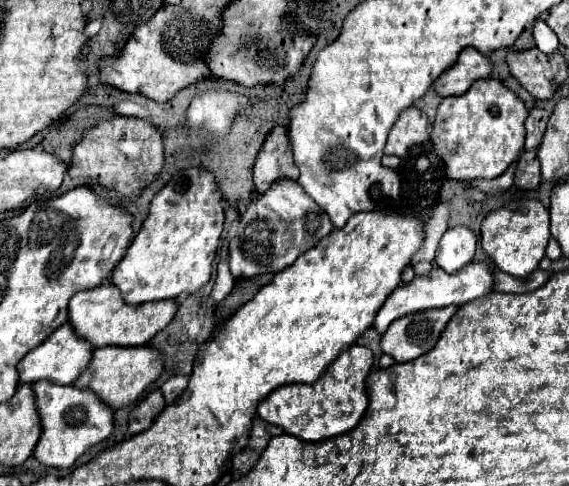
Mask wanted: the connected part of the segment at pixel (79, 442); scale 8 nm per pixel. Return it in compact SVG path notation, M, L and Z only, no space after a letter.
M49 380L33 384L33 392L39 406L43 434L35 446L35 458L53 468L69 468L75 460L93 444L105 440L113 432L113 408L107 406L93 390L77 386L59 386Z

